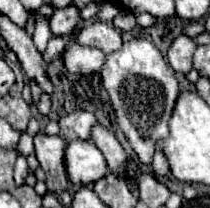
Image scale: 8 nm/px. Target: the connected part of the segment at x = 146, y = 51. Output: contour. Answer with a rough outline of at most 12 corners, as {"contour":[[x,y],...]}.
{"contour":[[147,38],[99,74],[121,132],[149,166],[179,96]]}

